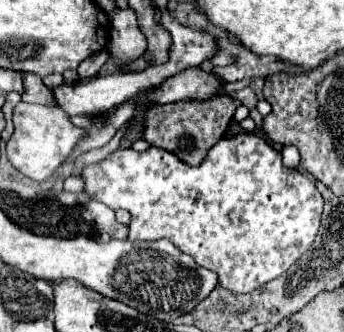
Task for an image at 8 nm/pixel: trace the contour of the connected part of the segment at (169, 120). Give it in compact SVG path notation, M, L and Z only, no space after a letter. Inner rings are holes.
M215 95L210 101L173 102L173 104L161 104L147 110L147 128L145 128L145 140L151 146L165 148L179 156L183 162L197 166L203 162L207 150L225 134L237 106L241 102L231 96Z

